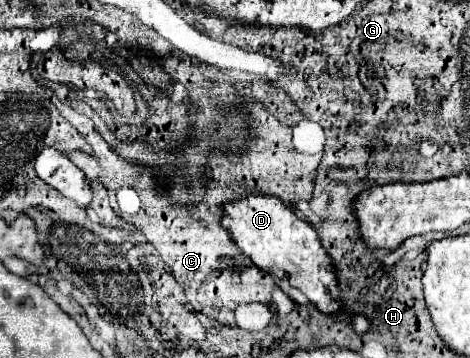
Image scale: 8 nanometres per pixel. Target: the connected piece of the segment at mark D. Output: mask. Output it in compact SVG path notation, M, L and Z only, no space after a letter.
M247 193L243 199L231 199L221 205L221 225L231 241L249 257L257 267L271 271L279 279L287 279L293 287L303 291L311 303L323 313L335 313L339 303L335 271L329 255L319 243L315 229L297 219L297 215L279 199L267 193Z

